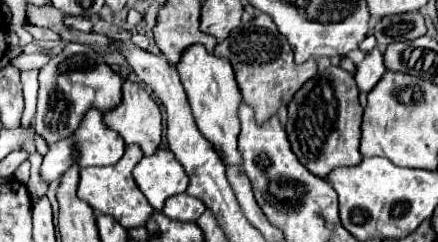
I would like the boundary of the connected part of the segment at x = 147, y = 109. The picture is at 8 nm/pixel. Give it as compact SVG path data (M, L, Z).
M125 81L123 83L123 97L121 97L121 103L107 111L103 115L105 123L113 129L113 131L119 131L119 135L125 139L127 145L139 145L143 149L145 155L153 155L161 143L161 137L163 137L163 127L161 127L161 109L157 107L157 103L151 99L151 95L139 87L137 83L131 83L131 81Z

